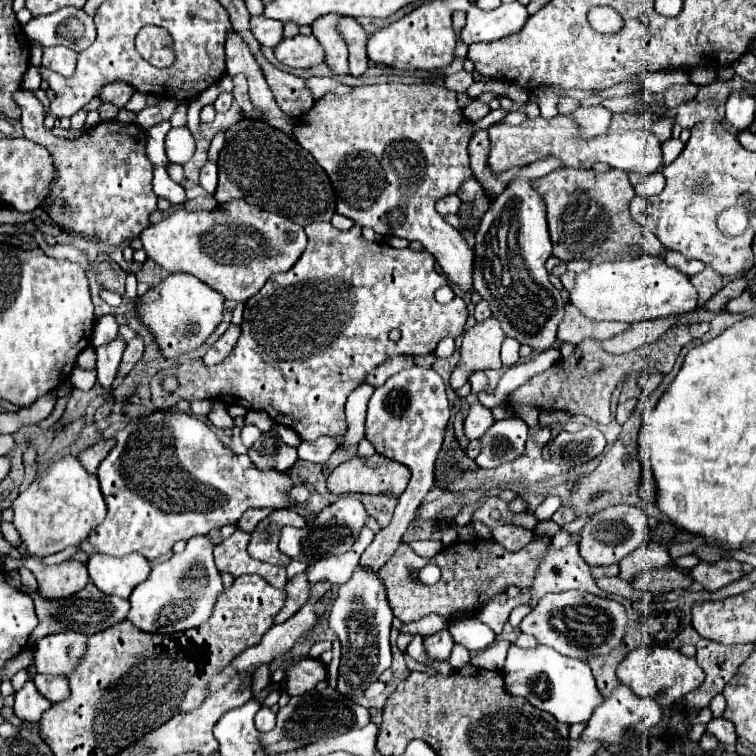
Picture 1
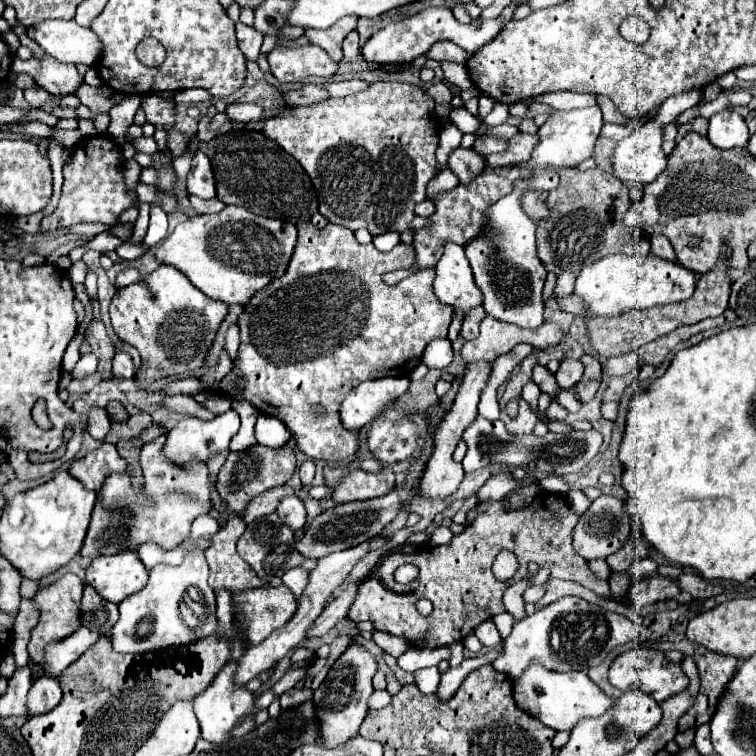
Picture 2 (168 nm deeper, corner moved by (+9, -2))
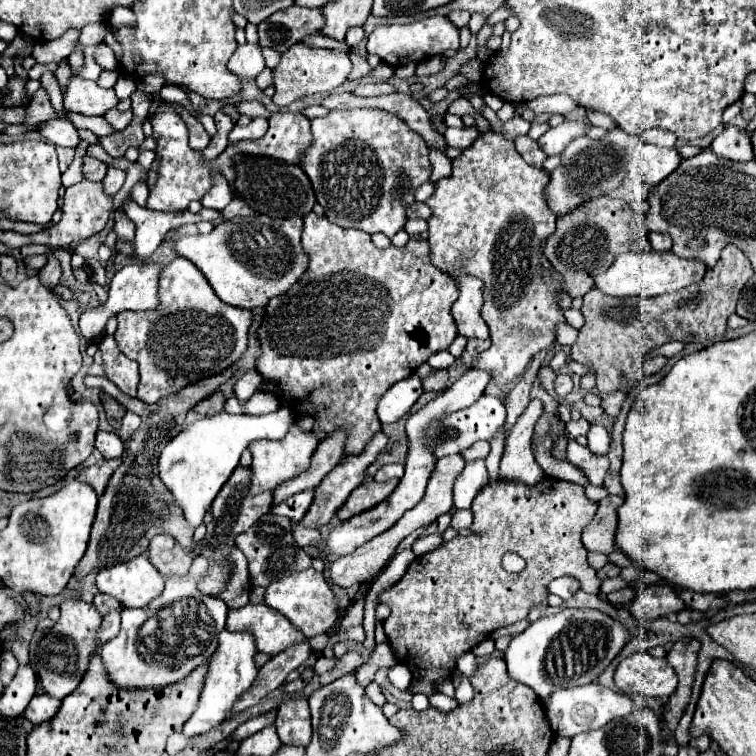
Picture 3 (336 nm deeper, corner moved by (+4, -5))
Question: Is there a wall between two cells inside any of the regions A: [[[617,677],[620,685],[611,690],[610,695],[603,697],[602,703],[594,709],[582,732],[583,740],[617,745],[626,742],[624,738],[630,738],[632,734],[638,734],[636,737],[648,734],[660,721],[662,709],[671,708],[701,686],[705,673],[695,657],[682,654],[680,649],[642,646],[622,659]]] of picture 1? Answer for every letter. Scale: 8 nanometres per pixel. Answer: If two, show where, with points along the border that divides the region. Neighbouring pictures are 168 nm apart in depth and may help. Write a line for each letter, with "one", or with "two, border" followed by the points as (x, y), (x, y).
A: two, border (621, 683), (627, 685), (638, 695), (651, 697), (661, 709)

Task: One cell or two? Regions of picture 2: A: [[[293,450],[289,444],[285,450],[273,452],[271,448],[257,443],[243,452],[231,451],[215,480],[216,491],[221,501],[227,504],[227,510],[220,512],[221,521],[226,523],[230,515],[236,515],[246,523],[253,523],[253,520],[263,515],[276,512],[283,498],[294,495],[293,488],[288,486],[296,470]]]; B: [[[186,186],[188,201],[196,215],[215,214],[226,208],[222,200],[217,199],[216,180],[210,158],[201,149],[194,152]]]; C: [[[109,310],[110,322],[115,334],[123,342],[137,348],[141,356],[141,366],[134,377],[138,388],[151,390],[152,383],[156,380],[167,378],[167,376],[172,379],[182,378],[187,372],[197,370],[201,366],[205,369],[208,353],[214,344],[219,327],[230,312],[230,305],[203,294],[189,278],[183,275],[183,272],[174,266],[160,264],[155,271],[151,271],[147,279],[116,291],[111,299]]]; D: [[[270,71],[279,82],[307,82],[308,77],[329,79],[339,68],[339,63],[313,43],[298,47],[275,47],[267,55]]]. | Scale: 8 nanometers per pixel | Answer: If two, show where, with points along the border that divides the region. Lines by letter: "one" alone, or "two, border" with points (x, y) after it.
A: two, border (287, 483), (266, 489), (257, 495), (245, 507), (241, 514), (242, 516)
B: two, border (190, 195), (194, 194), (204, 199), (215, 197)
C: one
D: one

